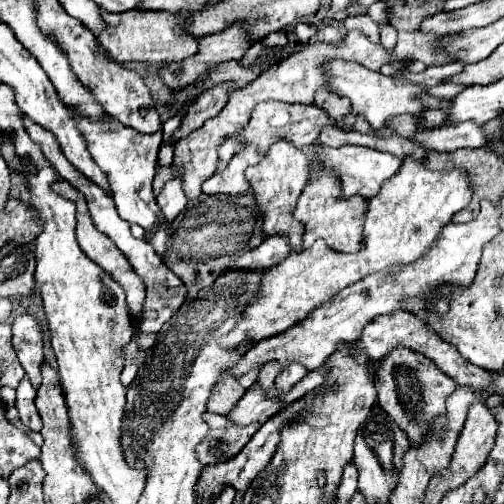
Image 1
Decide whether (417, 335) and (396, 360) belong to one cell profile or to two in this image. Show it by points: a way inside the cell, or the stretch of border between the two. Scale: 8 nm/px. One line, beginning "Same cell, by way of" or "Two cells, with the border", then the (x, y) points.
Two cells, with the border (377, 362), (386, 357), (386, 354), (389, 354), (395, 347), (406, 346), (406, 348), (419, 352), (432, 360), (444, 374), (453, 378), (457, 385)

